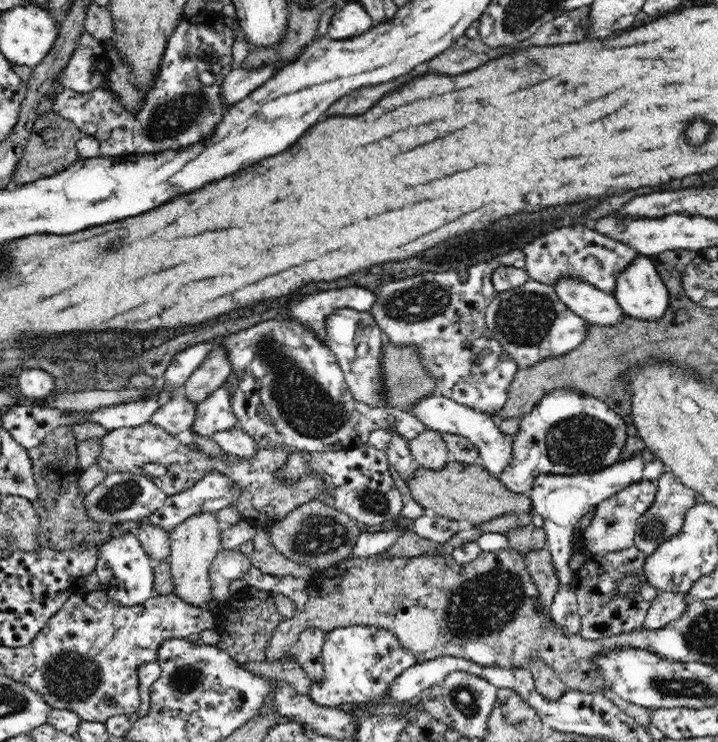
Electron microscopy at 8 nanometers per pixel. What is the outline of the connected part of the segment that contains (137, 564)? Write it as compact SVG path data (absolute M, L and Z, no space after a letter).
M114 525L110 536L106 539L106 544L100 550L95 572L100 577L100 582L104 585L103 590L106 590L106 594L130 608L134 605L140 605L141 602L154 596L152 592L155 584L153 563L144 552L144 547L140 544L138 537L127 534L123 530L115 528Z

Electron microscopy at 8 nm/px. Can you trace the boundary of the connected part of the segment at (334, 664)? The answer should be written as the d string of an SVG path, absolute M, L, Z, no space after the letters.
M366 625L334 628L330 632L325 632L322 658L324 678L320 682L312 682L310 688L310 697L322 706L338 706L343 703L368 704L368 702L380 703L385 701L392 692L392 684L396 682L396 678L419 662L414 653L401 645L397 635L382 627Z

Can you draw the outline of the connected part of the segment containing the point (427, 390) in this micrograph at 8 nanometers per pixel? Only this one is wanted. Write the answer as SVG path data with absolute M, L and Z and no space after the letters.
M384 339L380 367L384 375L385 404L398 406L409 412L409 407L418 399L437 394L437 386L430 378L422 378L422 370L418 370L418 362L414 362L414 354L402 347L392 346Z

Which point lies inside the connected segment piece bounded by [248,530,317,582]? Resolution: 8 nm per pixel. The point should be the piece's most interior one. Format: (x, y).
(265, 556)

